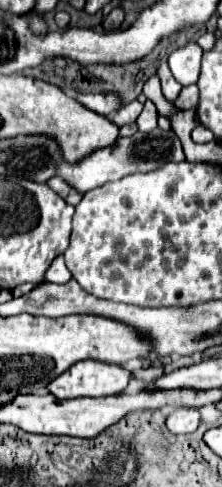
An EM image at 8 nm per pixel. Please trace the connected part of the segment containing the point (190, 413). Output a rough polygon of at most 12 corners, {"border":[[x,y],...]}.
{"border":[[175,408],[165,420],[173,434],[193,432],[199,410]]}

